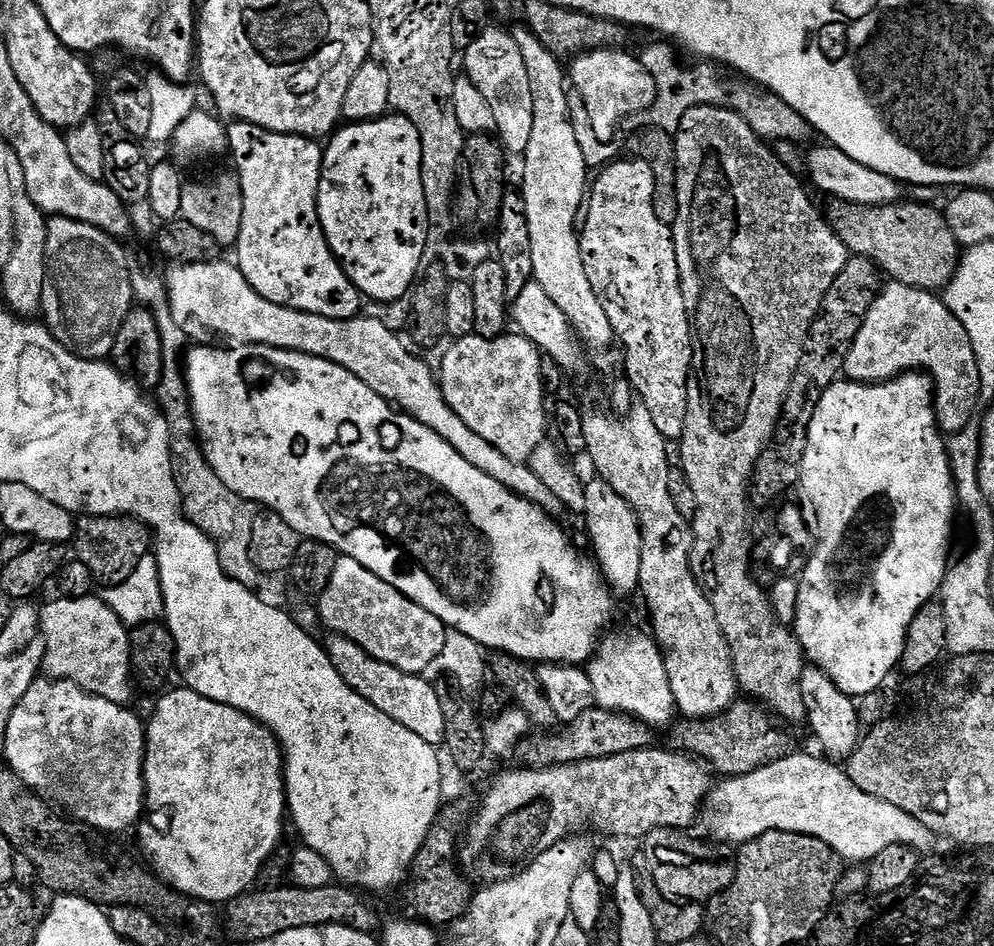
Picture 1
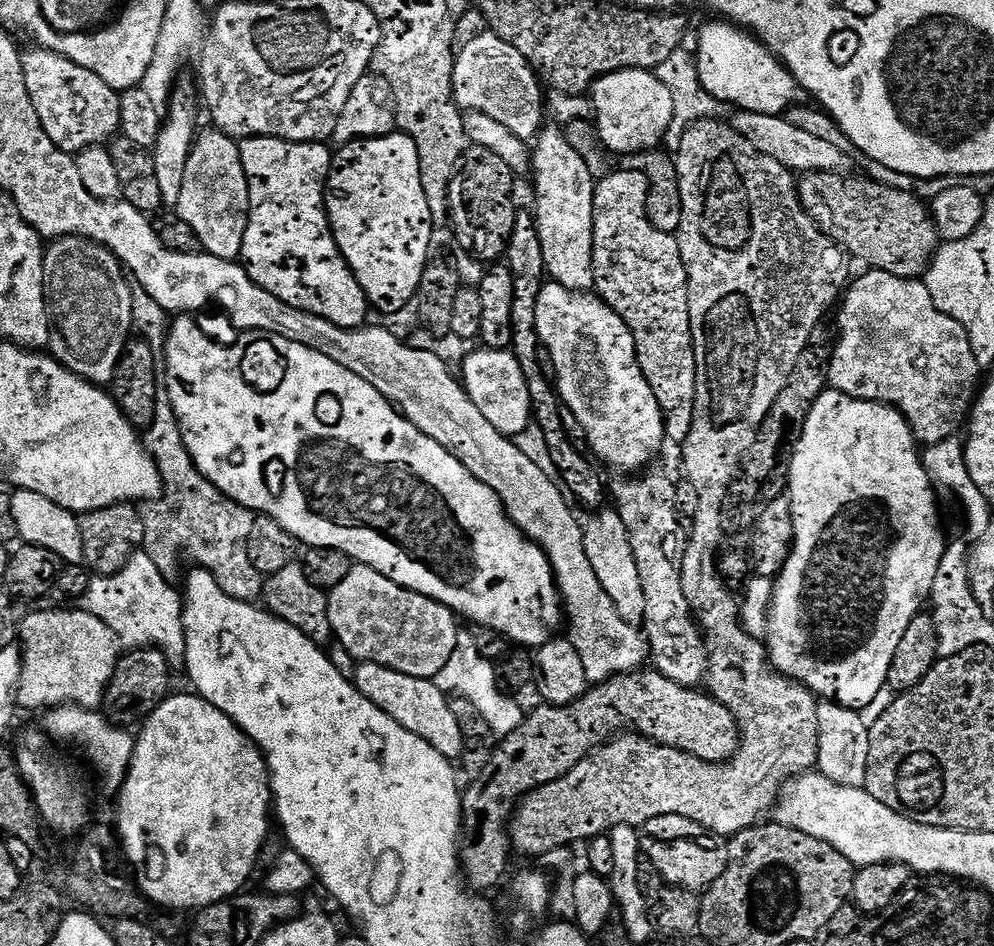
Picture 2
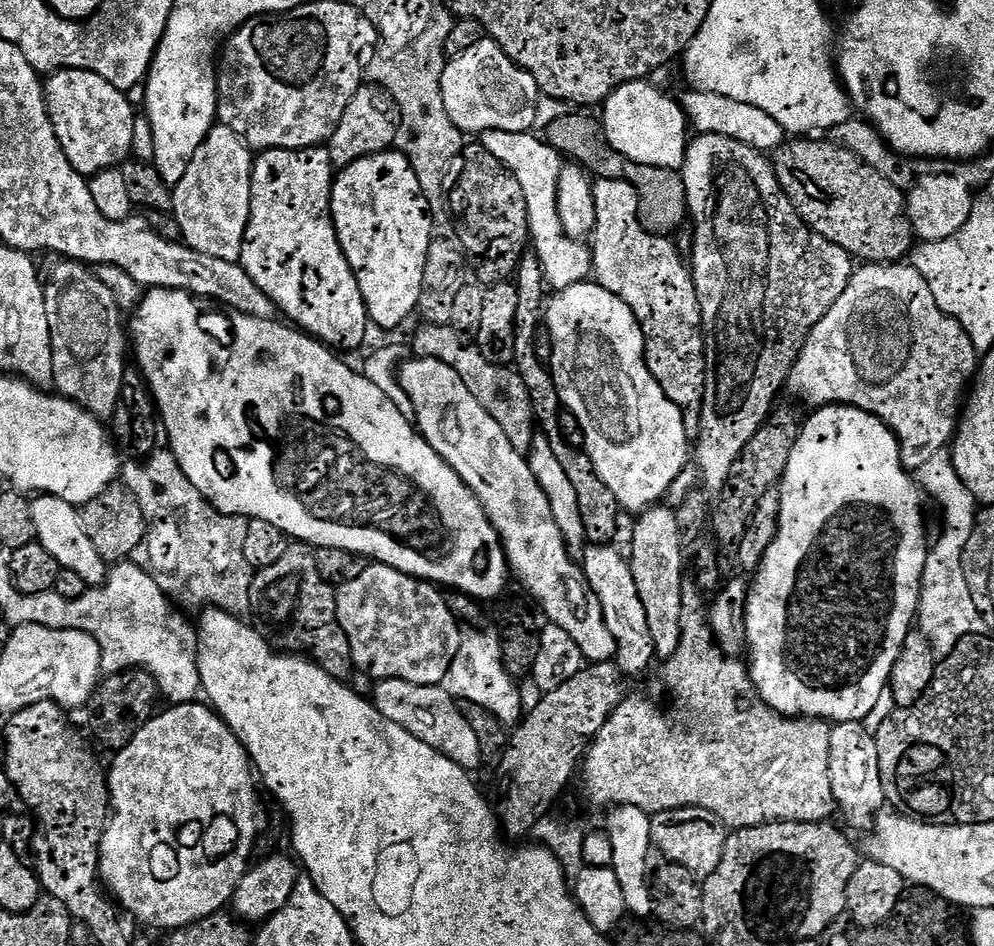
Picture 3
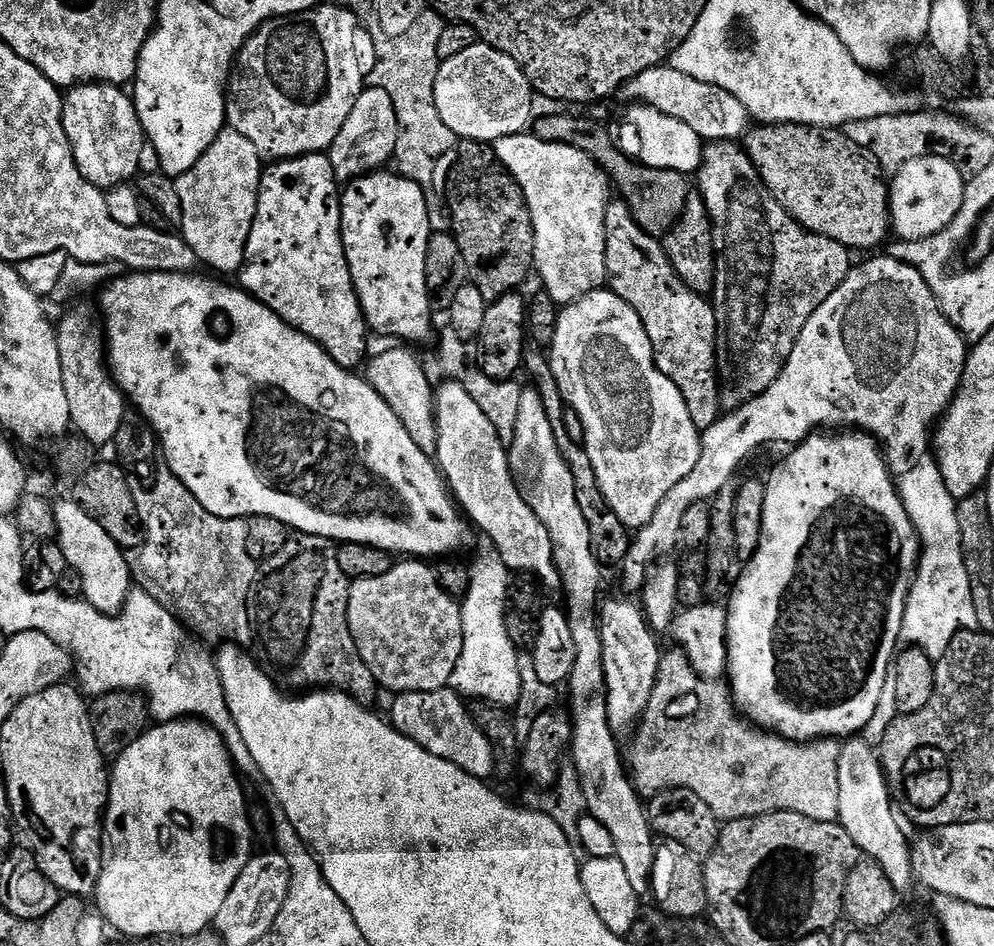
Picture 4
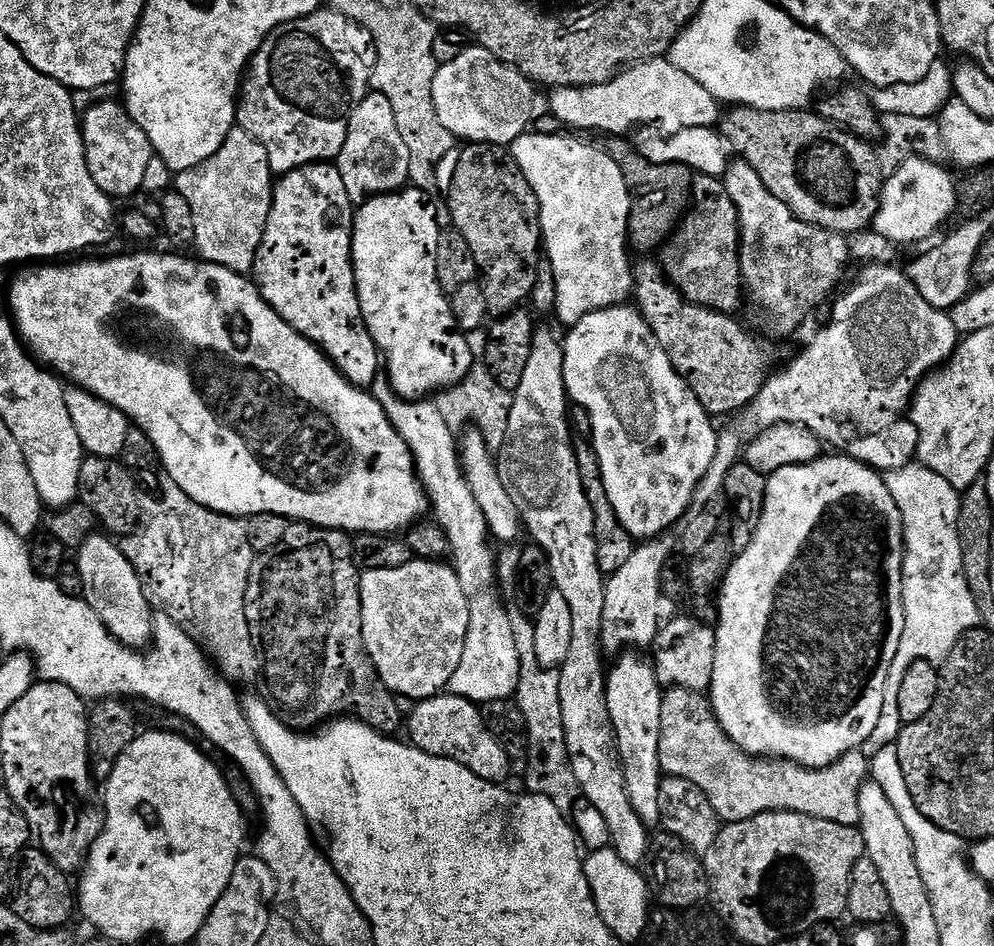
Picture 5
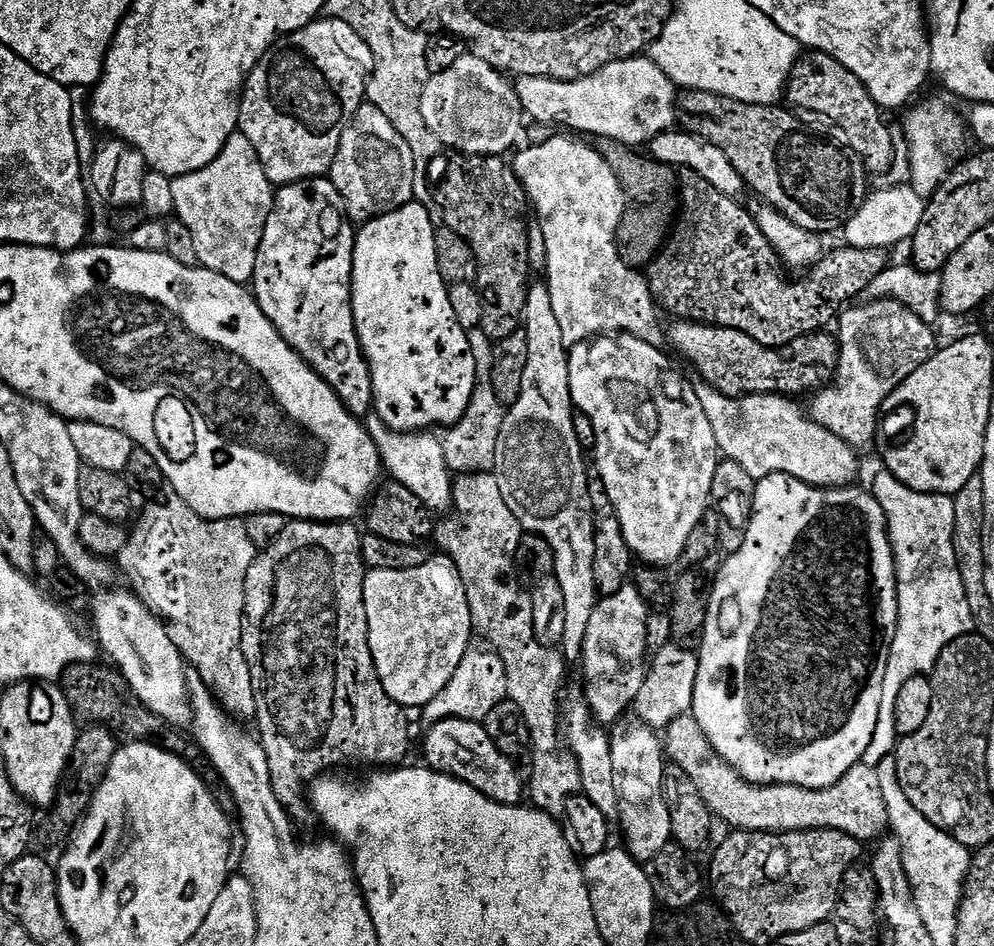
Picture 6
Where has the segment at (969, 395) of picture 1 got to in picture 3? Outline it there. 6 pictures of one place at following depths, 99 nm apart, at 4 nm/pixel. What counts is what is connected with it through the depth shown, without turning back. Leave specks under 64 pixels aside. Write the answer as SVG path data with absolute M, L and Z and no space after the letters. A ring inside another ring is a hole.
M865 263L853 271L838 302L812 328L788 375L786 388L812 404L813 409L848 404L874 414L899 440L905 468L918 470L938 450L951 445L962 415L962 401L977 372L978 354L966 330L934 302L926 278L911 263Z

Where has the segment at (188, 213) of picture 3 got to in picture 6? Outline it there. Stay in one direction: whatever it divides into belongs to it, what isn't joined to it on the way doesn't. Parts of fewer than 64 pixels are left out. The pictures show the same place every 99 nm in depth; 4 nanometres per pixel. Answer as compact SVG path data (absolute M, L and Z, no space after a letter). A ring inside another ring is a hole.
M232 135L210 166L175 177L172 185L175 215L194 234L200 264L247 285L254 274L262 234L274 203L274 186L266 178L250 138Z

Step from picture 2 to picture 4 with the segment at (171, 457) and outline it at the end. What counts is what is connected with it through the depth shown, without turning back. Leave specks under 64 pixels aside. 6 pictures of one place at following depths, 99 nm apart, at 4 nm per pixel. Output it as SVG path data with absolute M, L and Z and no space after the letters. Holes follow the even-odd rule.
M167 466L156 469L149 484L133 483L134 502L138 502L140 523L144 525L144 543L139 549L140 568L144 577L138 584L159 604L169 605L176 619L201 641L220 640L237 646L253 643L254 633L248 617L248 596L256 580L257 561L248 553L248 520L218 518L190 494L190 490Z

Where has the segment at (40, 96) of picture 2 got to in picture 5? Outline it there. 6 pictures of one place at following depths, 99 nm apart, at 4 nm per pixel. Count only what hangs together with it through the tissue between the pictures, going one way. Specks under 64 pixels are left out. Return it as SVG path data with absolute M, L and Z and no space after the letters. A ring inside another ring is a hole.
M104 100L101 104L94 105L88 113L83 113L82 131L86 166L90 170L90 178L98 182L98 190L102 190L110 198L135 197L143 189L142 178L154 155L150 138L144 133L142 126L138 126L138 122L128 116L123 103L116 101L115 104L112 100Z

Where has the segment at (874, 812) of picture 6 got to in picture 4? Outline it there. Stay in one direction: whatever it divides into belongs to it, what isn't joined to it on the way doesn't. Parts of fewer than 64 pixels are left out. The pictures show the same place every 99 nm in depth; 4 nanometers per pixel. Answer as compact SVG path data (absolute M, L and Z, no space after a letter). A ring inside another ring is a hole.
M681 650L675 652L665 651L660 658L658 666L658 678L654 682L654 690L650 694L650 702L646 706L644 715L638 721L638 727L635 729L634 737L636 741L632 744L632 749L627 749L626 764L630 769L630 779L636 786L636 791L641 797L651 798L657 796L659 792L665 792L671 788L681 788L690 790L714 810L716 819L721 822L729 820L745 820L751 816L764 816L767 812L797 812L806 818L814 818L818 822L837 823L840 818L838 808L838 770L840 762L841 741L836 738L821 738L811 742L797 742L787 740L784 736L778 736L774 732L761 730L757 725L749 722L747 719L739 720L736 701L732 699L731 687L723 679L707 680L695 672L694 666L691 665L687 653Z

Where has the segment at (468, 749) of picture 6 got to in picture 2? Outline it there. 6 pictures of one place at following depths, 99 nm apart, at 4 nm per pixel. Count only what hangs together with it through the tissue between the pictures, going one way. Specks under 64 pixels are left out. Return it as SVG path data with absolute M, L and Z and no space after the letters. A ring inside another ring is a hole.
M357 663L354 683L356 688L378 706L398 726L410 730L410 734L418 734L422 742L430 742L438 754L442 754L447 760L459 761L464 754L464 739L462 730L458 727L458 718L454 718L454 710L450 710L450 699L431 680L422 678L410 678L410 674L398 674L398 670L390 670L386 666L377 664Z

